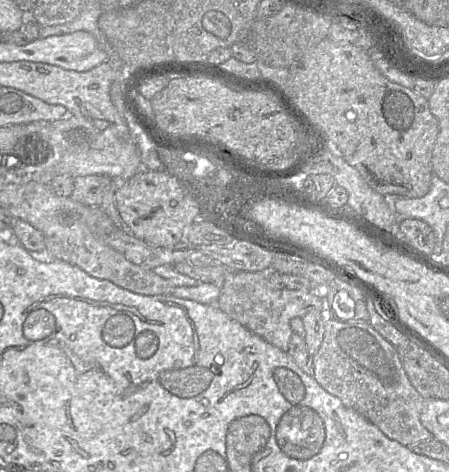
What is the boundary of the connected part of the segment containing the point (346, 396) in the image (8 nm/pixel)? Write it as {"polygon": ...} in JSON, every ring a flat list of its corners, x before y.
{"polygon":[[328,320,313,366,314,378,327,392,364,416,388,438,404,446,433,438,420,421,424,398,411,384,397,349,368,322]]}

